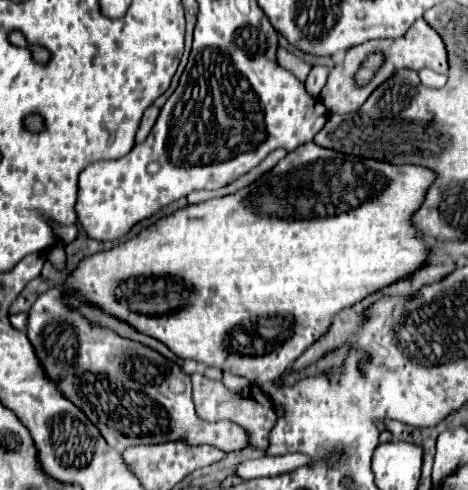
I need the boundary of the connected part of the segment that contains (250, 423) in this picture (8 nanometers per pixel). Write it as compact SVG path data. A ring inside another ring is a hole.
M200 373L192 375L192 397L198 417L204 421L222 421L224 419L224 421L238 423L246 431L248 443L252 447L264 449L264 447L268 447L268 433L276 423L276 413L274 413L272 401L266 395L262 395L258 399L256 389L260 389L260 387L254 385L254 393L252 393L252 389L248 389L246 393L230 393L228 389L224 389L224 385L220 381L212 381Z

